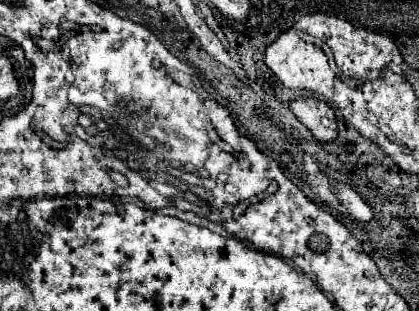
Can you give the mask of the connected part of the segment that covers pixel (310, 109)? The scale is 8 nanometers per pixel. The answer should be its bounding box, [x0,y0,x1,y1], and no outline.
[291,98,337,142]

